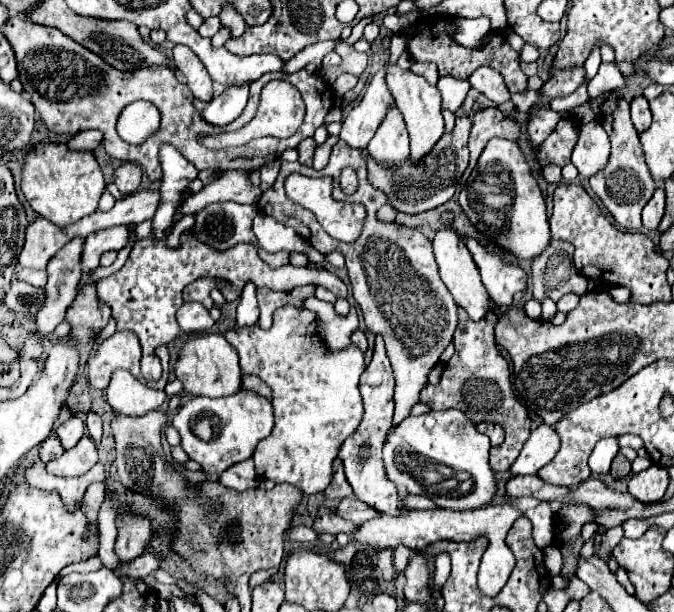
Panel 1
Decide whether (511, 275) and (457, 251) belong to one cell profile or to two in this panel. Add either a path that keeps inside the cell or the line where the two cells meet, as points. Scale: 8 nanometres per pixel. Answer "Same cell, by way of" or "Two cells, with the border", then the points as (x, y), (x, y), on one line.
Two cells, with the border (465, 238), (465, 244), (471, 251), (475, 264), (477, 264), (484, 287), (497, 308)

